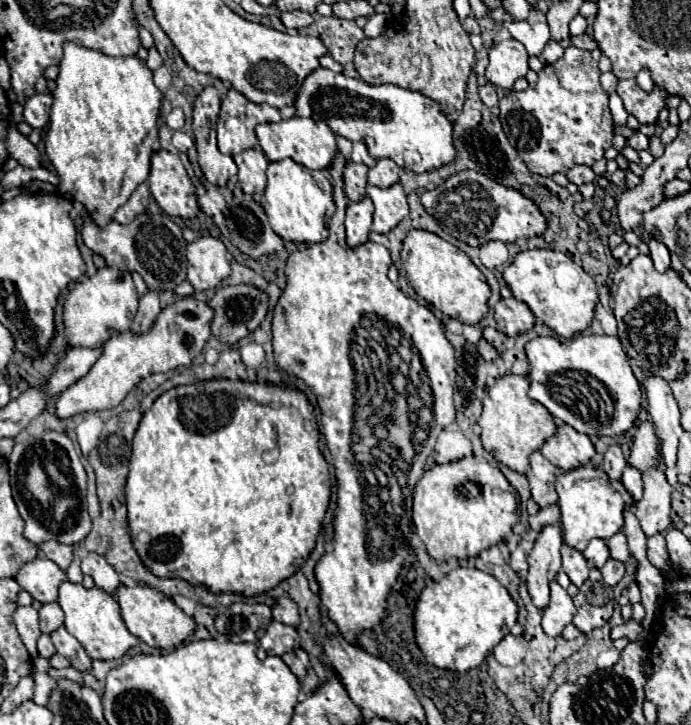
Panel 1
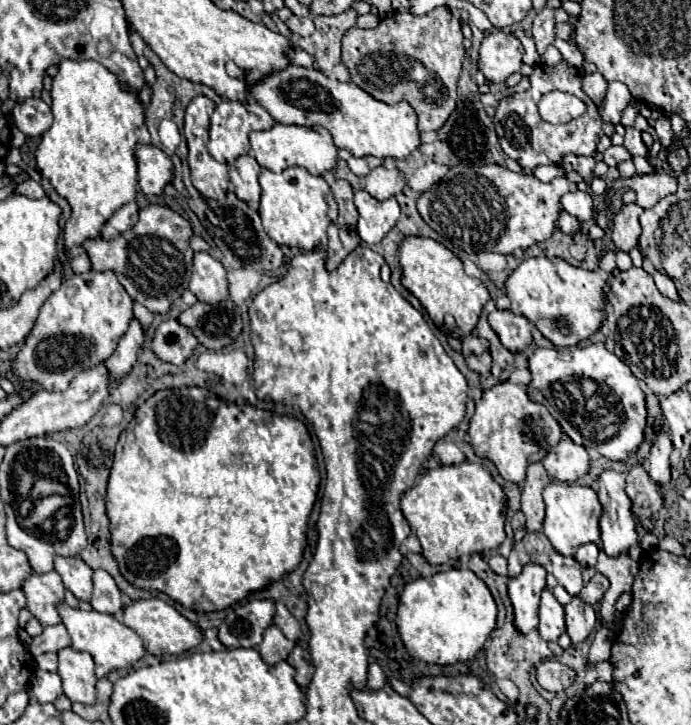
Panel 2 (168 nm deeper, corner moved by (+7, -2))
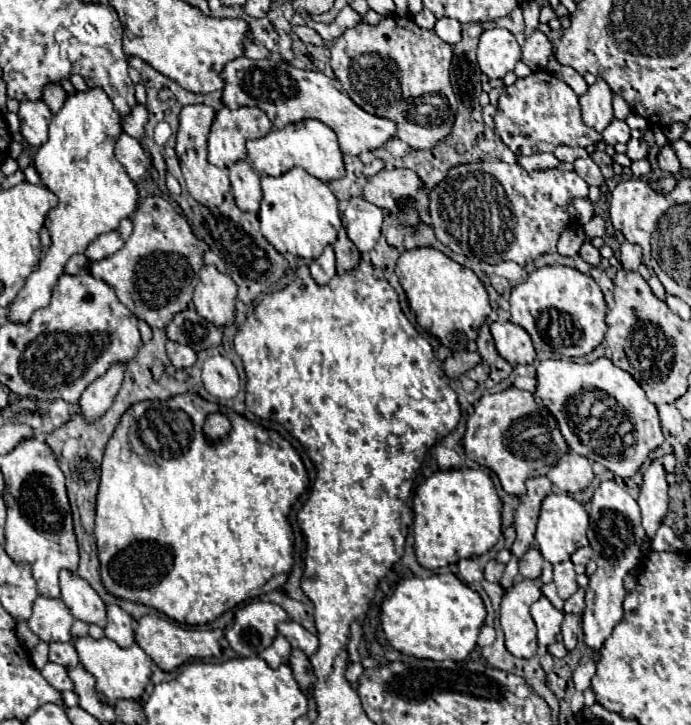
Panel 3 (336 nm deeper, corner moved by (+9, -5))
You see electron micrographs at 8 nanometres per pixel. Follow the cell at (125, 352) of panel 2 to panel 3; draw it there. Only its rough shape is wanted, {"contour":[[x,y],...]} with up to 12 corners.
{"contour":[[113,363],[81,395],[79,411],[99,419],[115,401],[125,363]]}

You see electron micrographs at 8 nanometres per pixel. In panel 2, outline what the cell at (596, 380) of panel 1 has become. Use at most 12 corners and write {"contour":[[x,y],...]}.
{"contour":[[605,344],[537,348],[529,398],[613,462],[645,394]]}

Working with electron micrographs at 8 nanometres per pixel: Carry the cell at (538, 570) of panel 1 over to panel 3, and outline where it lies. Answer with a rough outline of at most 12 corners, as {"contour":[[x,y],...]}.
{"contour":[[533,579],[515,583],[501,601],[505,645],[533,657],[537,629],[529,607],[541,597]]}

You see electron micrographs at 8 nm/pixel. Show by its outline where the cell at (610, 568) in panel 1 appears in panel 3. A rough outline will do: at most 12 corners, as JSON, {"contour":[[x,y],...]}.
{"contour":[[579,587],[565,601],[565,613],[585,611],[587,589]]}

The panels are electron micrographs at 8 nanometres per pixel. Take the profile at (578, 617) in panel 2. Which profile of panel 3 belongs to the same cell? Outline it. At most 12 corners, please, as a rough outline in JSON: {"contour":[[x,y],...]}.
{"contour":[[565,613],[561,625],[563,643],[569,651],[577,647],[581,617]]}

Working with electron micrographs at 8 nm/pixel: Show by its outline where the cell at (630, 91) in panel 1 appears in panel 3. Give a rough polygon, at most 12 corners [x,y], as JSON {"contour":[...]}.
{"contour":[[603,79],[579,97],[583,121],[601,133],[613,121]]}

